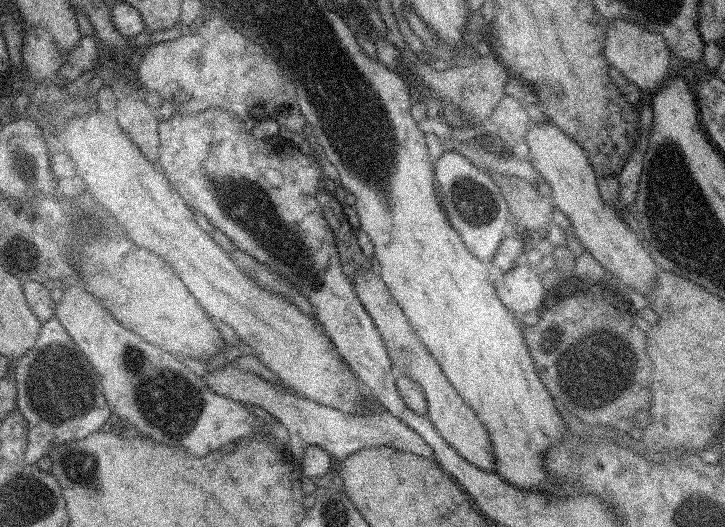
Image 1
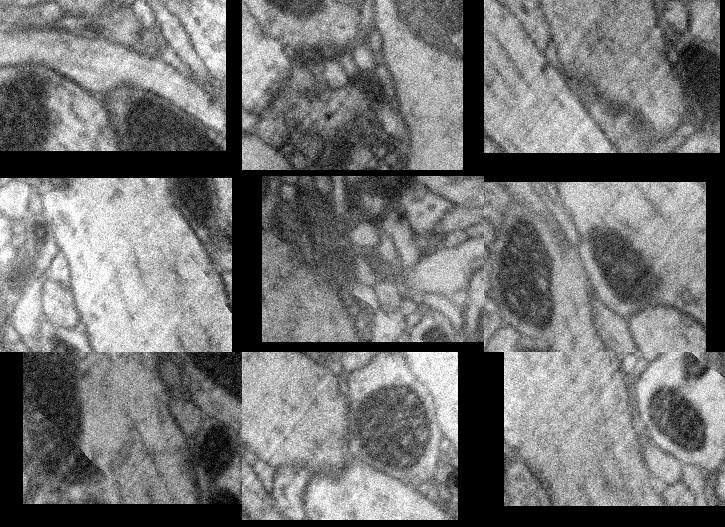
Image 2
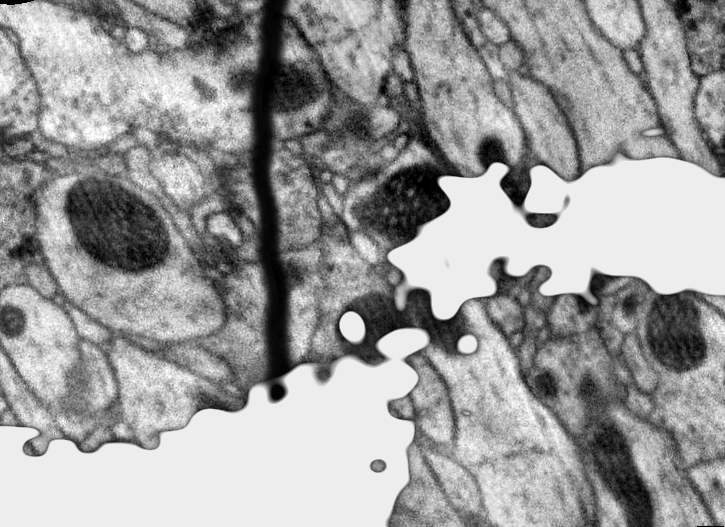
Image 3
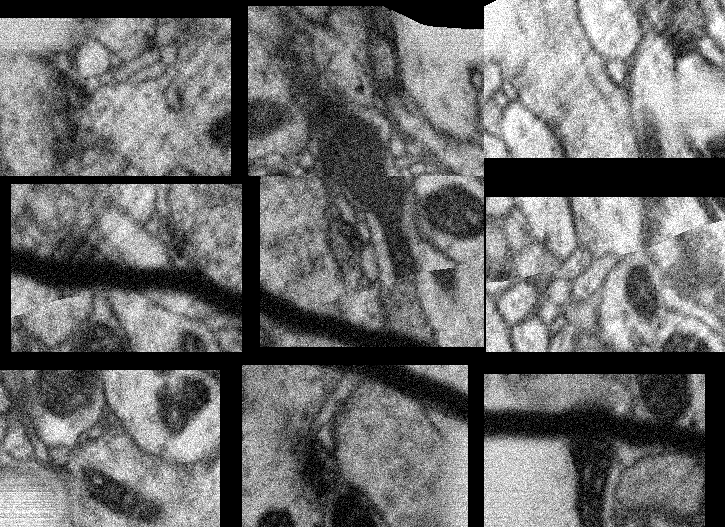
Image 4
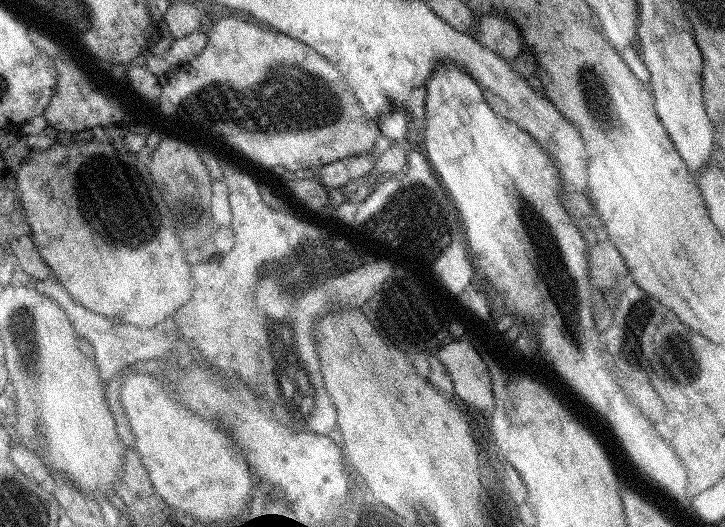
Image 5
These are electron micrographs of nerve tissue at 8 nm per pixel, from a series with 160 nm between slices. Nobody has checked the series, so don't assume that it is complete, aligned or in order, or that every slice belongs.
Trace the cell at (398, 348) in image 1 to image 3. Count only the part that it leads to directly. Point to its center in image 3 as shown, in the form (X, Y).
(434, 415)

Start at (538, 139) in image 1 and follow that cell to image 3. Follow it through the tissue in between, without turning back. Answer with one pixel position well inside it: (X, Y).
(549, 136)

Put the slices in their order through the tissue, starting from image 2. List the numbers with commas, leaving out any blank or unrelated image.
2, 5, 3, 4, 1

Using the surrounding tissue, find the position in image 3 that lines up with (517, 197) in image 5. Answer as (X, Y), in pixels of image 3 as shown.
(517, 178)

